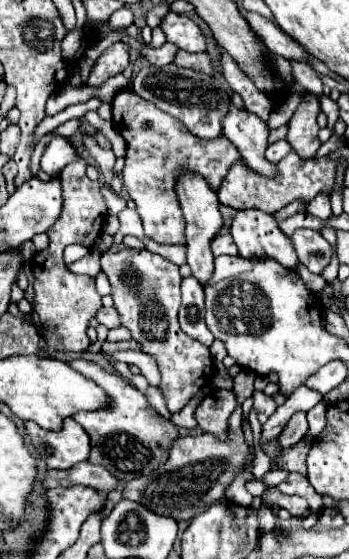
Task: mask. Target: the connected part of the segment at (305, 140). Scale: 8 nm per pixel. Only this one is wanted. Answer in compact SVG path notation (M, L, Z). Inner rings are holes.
M305 92L301 104L297 106L291 122L289 122L289 132L285 140L291 144L291 148L301 156L301 158L313 158L321 146L317 132L317 114L321 112L319 98L315 94Z

